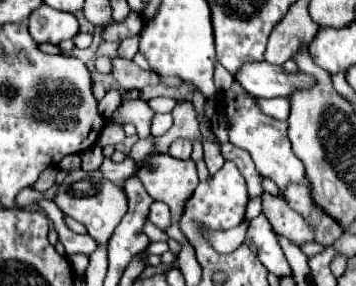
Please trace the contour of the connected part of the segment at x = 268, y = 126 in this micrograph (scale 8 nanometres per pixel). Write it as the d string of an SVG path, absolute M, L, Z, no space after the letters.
M234 83L228 91L222 93L220 97L224 101L224 113L230 119L230 143L234 143L236 147L244 149L250 153L256 169L260 175L270 177L276 185L278 185L278 195L284 197L284 191L288 189L290 183L304 183L304 163L292 153L292 145L288 141L288 123L286 121L278 121L272 119L268 115L264 115L258 105L254 103L254 99L238 85Z

